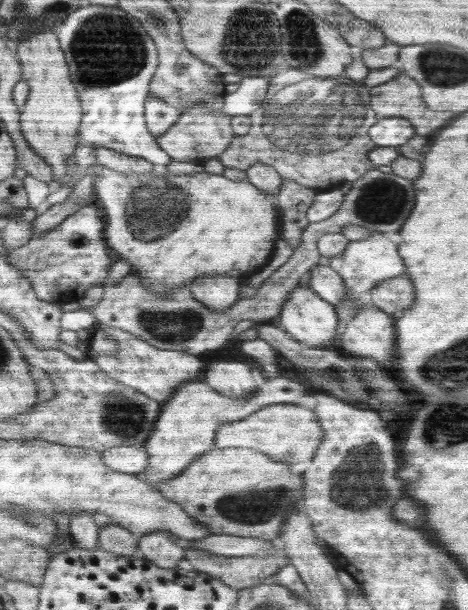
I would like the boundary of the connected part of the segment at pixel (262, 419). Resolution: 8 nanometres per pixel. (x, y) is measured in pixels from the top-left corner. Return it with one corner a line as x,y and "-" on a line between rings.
274,404
260,409
260,412
254,412
250,416
234,422
224,423
216,430
214,438
214,449
228,448
252,448
262,452
269,459
280,461
282,463
298,464
298,462
309,462
316,452
316,447
321,443
324,431
321,430
316,413
313,409
294,406
294,404

